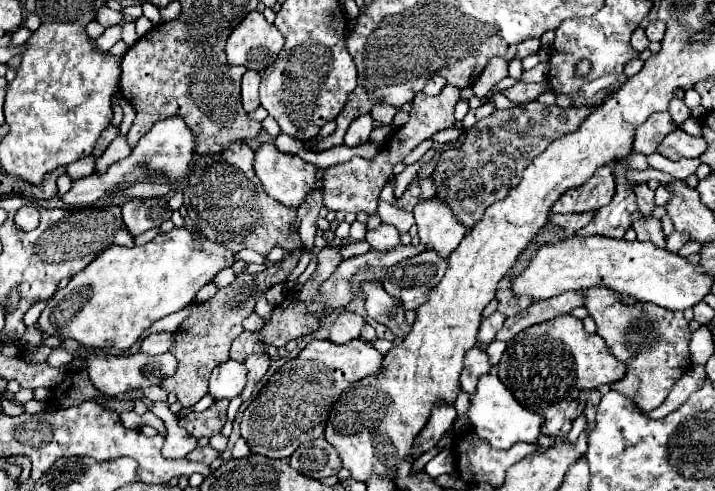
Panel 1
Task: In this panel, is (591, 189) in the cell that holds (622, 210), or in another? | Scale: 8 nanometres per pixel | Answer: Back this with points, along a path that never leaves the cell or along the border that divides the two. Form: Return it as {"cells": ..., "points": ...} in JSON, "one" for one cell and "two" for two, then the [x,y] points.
{"cells":"two","points":[[596,211],[607,206],[616,193],[616,181],[612,172],[612,166]]}

